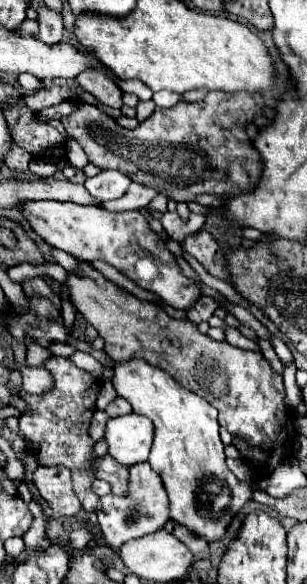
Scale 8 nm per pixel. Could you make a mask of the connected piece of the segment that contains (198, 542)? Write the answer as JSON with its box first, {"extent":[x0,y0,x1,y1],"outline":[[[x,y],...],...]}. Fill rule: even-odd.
{"extent":[164,520,210,558],"outline":[[[168,520],[164,525],[164,529],[174,534],[174,536],[178,536],[194,552],[196,558],[210,558],[210,544],[206,540],[198,538],[196,534],[190,534],[184,526],[178,526],[174,520]]]}

